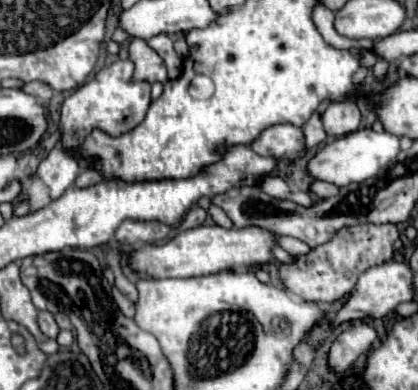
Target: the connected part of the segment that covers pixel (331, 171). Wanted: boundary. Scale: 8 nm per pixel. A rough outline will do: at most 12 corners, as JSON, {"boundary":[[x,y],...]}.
{"boundary":[[358,129],[322,145],[312,179],[366,181],[400,151],[392,133]]}

